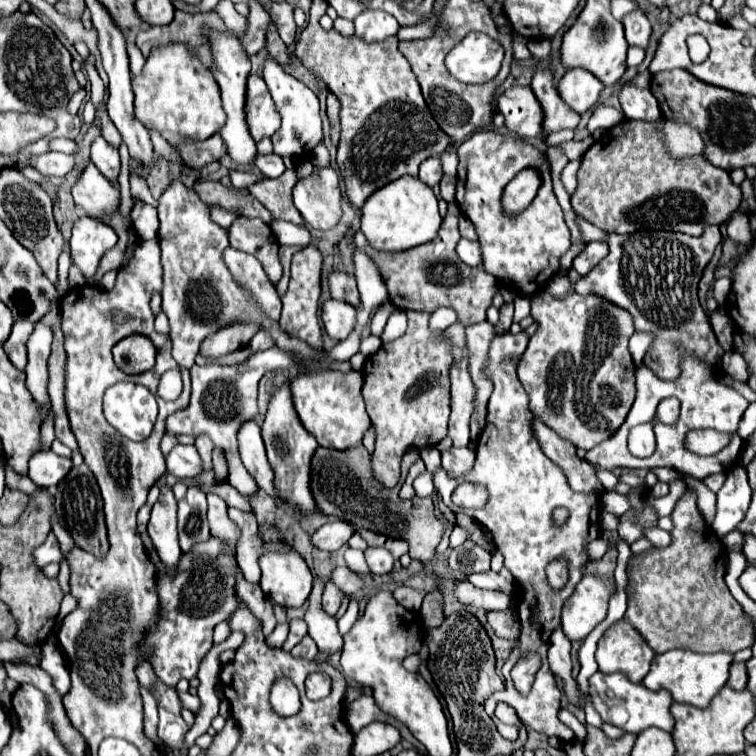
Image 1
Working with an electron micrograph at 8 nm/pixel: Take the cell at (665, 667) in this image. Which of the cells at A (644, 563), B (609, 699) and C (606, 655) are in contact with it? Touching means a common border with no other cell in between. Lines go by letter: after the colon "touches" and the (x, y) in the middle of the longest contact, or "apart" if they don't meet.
A: touches (696, 651)
B: touches (658, 690)
C: touches (649, 669)

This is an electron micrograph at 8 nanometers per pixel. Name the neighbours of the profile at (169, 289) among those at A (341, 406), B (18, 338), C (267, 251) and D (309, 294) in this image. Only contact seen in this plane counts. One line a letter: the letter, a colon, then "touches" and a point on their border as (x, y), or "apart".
A: touches (326, 370)
B: apart
C: touches (227, 237)
D: touches (297, 337)

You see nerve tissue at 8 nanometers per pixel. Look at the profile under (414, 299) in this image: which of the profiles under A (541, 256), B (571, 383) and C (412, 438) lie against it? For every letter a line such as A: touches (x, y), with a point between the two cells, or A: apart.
A: touches (492, 275)
B: apart
C: touches (418, 310)

